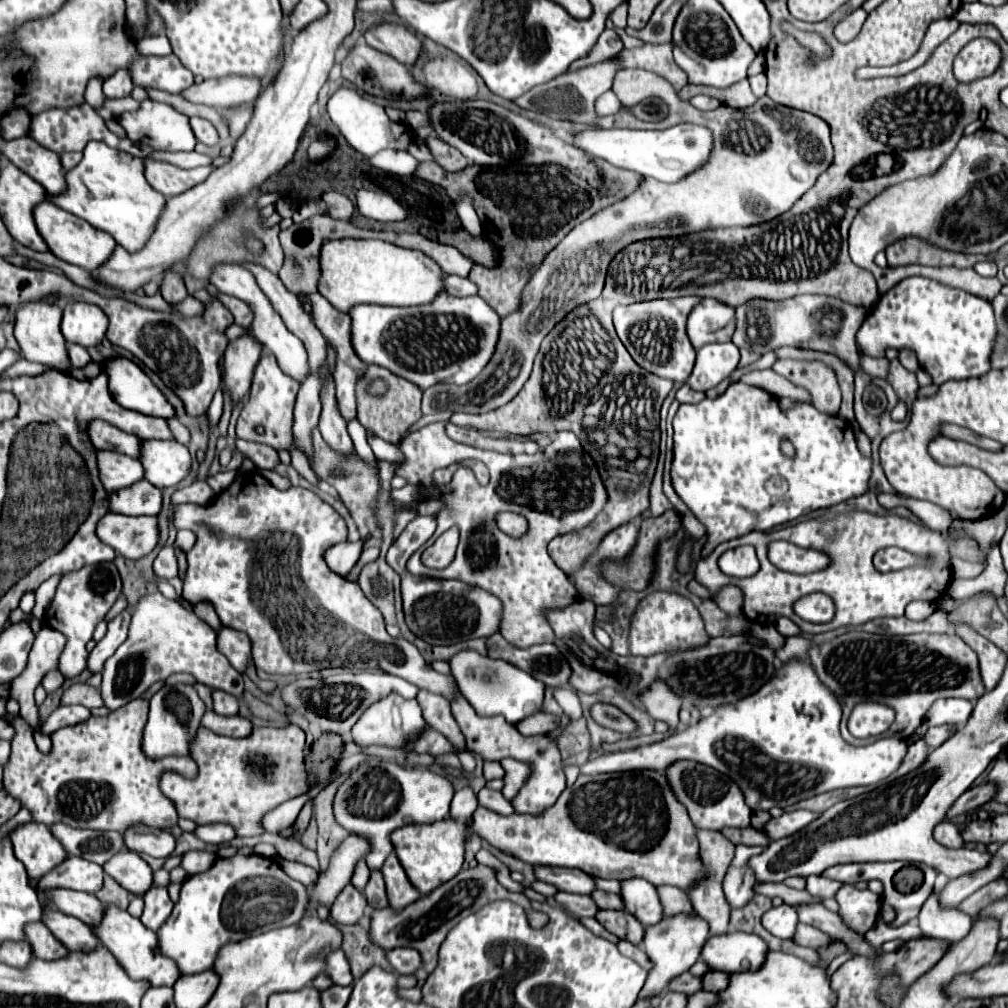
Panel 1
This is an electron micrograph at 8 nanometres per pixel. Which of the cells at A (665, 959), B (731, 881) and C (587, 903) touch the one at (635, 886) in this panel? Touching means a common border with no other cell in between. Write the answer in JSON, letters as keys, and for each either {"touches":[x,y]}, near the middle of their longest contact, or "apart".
{"A":{"touches":[656,923]},"B":"apart","C":"apart"}

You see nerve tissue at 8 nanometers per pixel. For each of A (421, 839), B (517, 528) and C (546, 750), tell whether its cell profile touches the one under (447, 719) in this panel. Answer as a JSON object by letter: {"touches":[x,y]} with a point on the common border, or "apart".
{"A":"apart","B":"apart","C":{"touches":[458,724]}}

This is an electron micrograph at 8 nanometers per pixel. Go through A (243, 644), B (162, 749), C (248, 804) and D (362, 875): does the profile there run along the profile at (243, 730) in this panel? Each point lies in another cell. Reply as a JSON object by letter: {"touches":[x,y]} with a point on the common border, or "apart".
{"A":"apart","B":{"touches":[202,717]},"C":{"touches":[226,735]},"D":"apart"}

